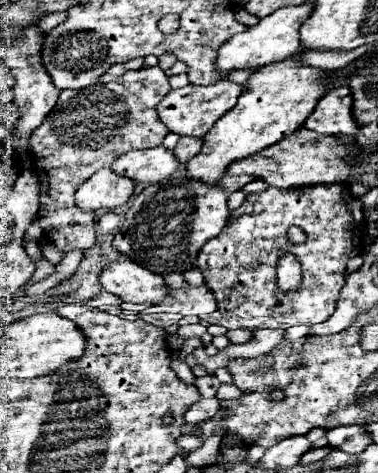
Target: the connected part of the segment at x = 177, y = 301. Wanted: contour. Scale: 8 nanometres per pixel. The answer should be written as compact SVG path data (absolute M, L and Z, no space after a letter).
M186 286L180 290L170 290L168 296L148 308L148 312L174 312L180 316L204 316L214 312L214 296L206 286Z

